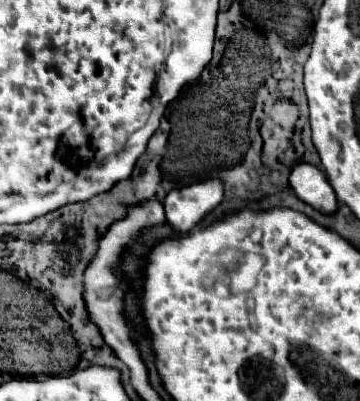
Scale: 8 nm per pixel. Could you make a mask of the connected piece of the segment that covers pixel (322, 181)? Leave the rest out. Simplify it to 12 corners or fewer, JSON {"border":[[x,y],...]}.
{"border":[[295,165],[289,185],[323,213],[337,209],[335,191],[319,167]]}

